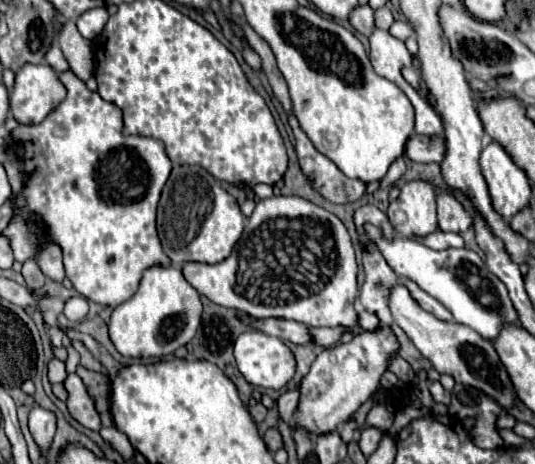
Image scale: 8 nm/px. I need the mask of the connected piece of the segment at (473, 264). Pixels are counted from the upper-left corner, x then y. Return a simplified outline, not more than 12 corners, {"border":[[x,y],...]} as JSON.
{"border":[[363,231],[415,281],[487,341],[519,323],[505,283],[465,247],[435,251]]}

